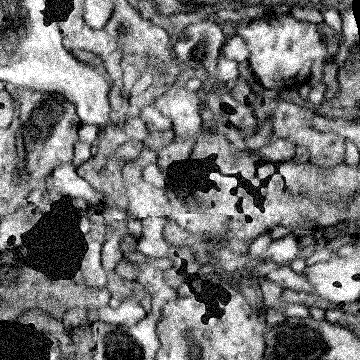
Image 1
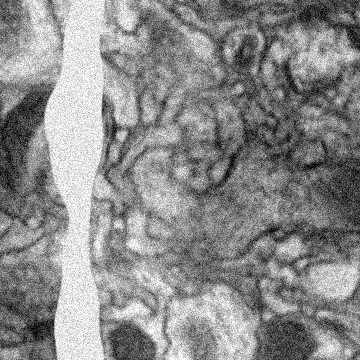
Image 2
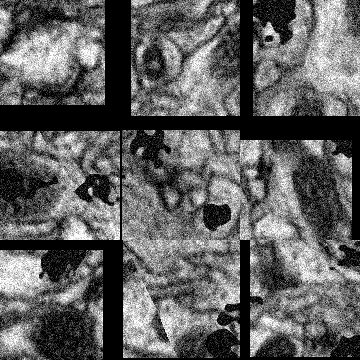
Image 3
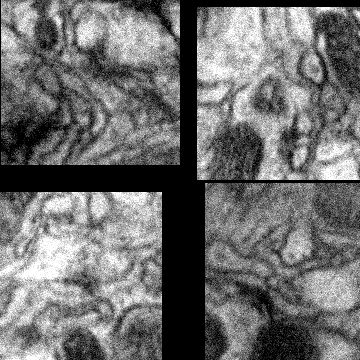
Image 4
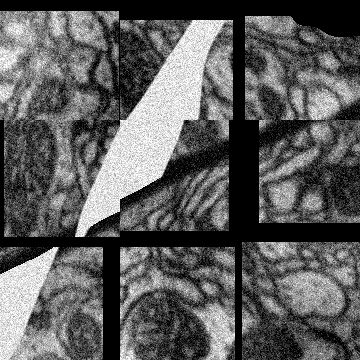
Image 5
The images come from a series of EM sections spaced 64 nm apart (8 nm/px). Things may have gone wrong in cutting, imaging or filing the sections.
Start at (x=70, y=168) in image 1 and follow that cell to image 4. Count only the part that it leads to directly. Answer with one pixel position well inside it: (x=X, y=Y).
(x=63, y=204)

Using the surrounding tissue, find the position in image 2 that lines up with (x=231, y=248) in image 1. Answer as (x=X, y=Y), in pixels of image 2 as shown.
(x=227, y=246)

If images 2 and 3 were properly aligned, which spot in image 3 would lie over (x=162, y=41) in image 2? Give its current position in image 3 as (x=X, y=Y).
(x=233, y=54)

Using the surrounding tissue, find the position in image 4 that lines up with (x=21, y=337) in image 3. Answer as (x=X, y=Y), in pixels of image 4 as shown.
(x=335, y=349)

